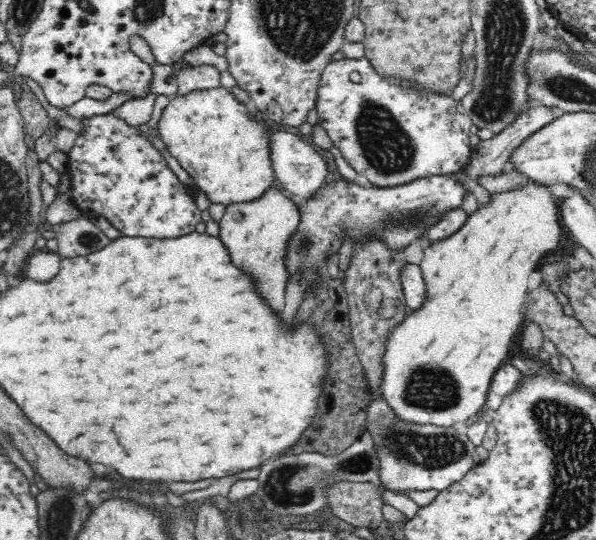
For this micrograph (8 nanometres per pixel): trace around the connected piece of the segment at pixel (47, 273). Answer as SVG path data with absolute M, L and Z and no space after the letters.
M37 235L35 240L35 253L27 261L27 277L37 281L37 283L49 283L57 273L59 273L60 256L55 252L41 251L46 247L45 237Z

